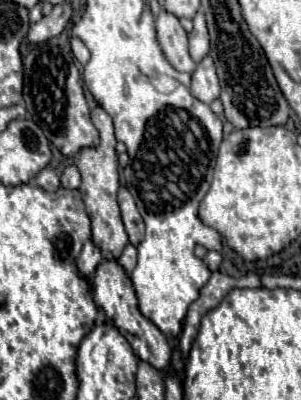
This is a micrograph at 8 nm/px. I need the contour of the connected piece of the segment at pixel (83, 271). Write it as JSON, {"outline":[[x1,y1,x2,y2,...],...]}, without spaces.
{"outline":[[87,240,85,246,83,246,83,250,81,250,81,254,79,254,79,258,77,258,79,274,85,276,85,278,91,278,101,262,103,262,103,256,101,256,99,248,91,240]]}

